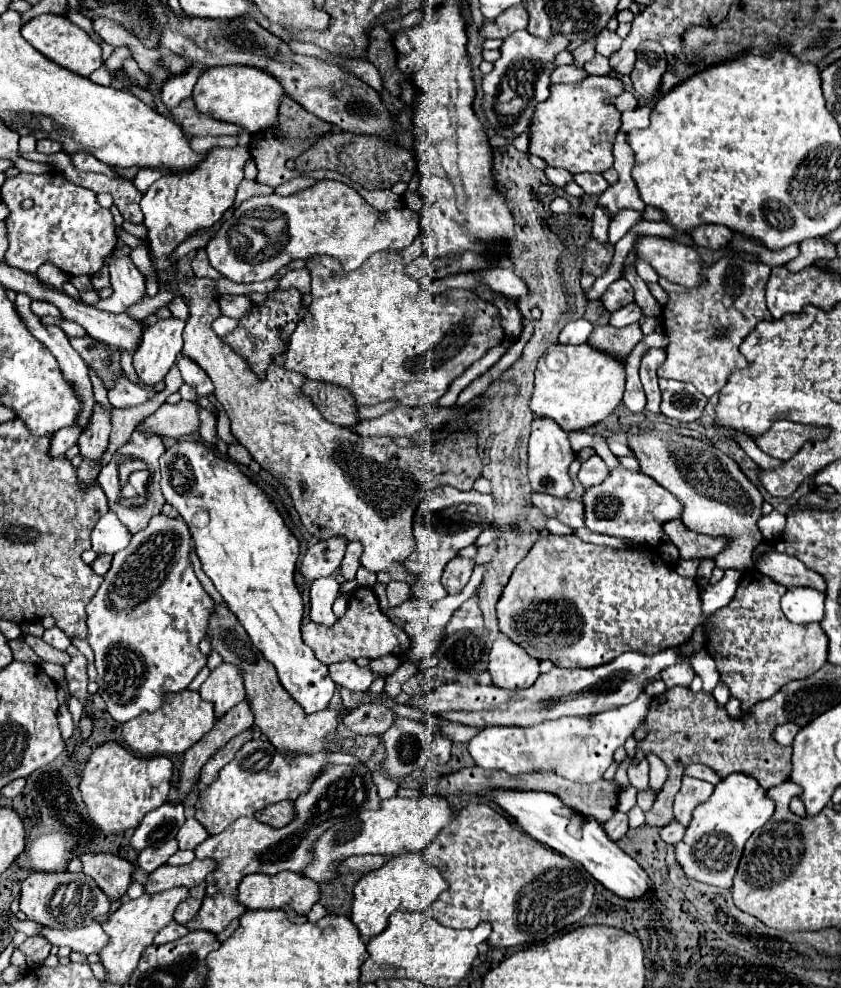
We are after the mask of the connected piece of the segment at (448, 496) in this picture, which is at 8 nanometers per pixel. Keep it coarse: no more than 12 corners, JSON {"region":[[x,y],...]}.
{"region":[[439,487],[413,521],[427,575],[421,597],[447,595],[443,567],[491,527],[497,503]]}

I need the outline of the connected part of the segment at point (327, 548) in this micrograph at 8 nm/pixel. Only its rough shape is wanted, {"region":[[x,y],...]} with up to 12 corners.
{"region":[[343,535],[319,541],[303,557],[309,581],[335,573],[345,557]]}

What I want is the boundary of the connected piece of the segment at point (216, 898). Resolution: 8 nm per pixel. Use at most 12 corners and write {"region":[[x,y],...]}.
{"region":[[337,765],[269,827],[241,817],[197,845],[215,859],[187,927],[223,933],[249,873],[301,873],[343,817],[377,809],[369,769]]}

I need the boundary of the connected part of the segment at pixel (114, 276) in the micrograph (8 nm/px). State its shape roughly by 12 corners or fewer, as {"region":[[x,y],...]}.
{"region":[[111,259],[113,295],[99,309],[123,313],[145,295],[131,259]]}

